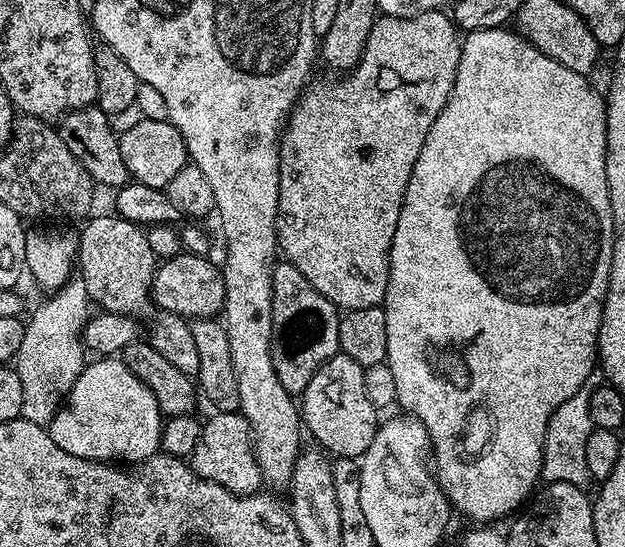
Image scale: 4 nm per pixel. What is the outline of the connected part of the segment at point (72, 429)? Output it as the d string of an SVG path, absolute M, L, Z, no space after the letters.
M103 356L99 362L83 367L79 379L67 394L66 401L50 422L51 439L57 448L69 452L69 456L81 456L94 462L112 464L134 464L152 458L159 450L165 416L159 411L157 400L151 389L123 363L122 357Z

